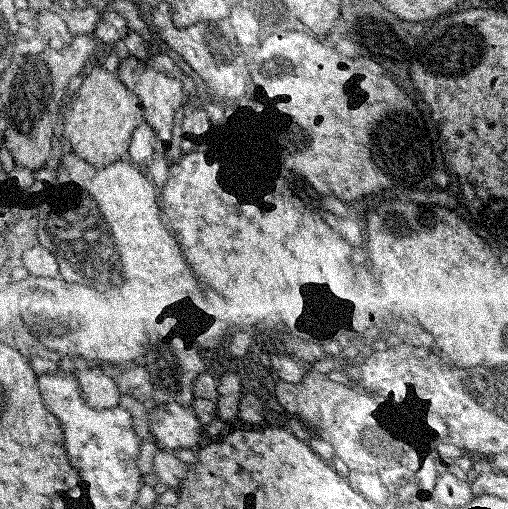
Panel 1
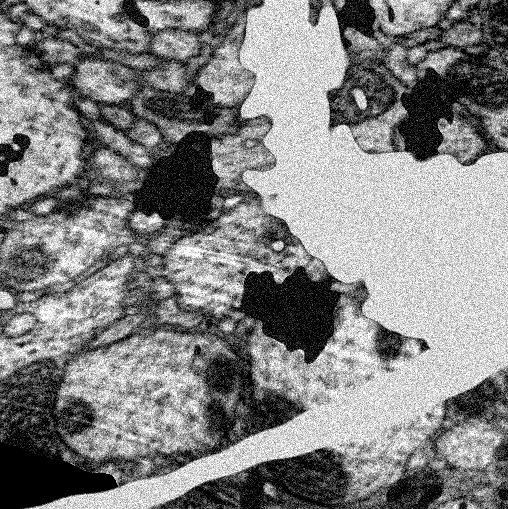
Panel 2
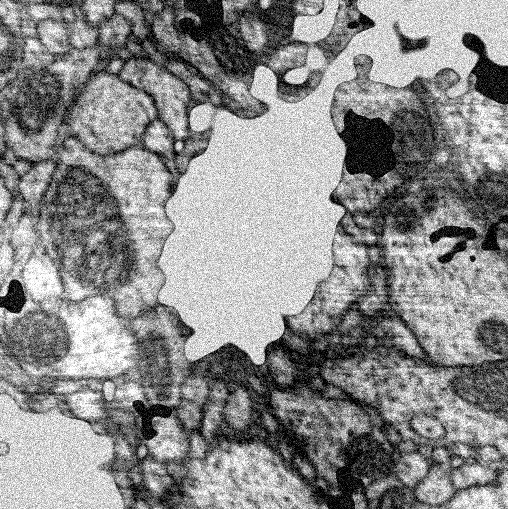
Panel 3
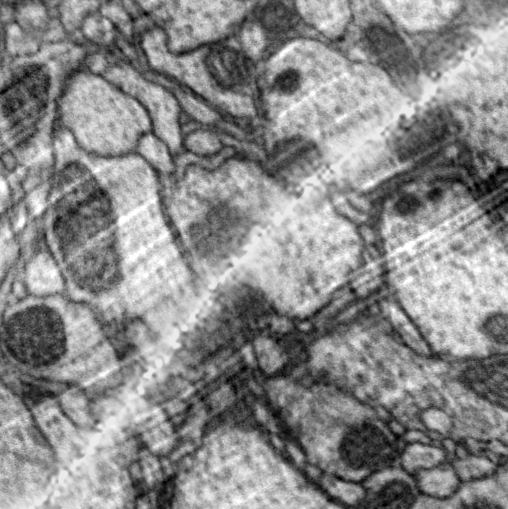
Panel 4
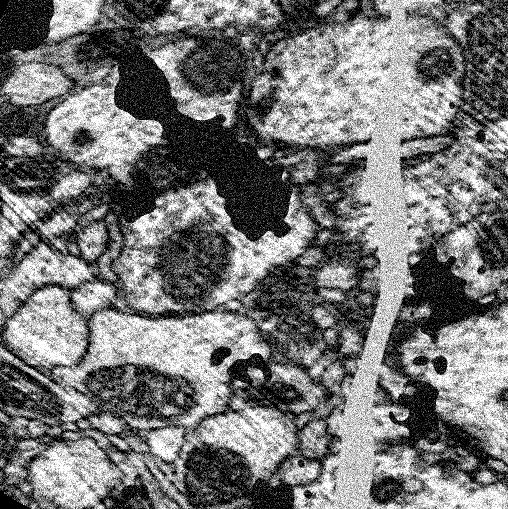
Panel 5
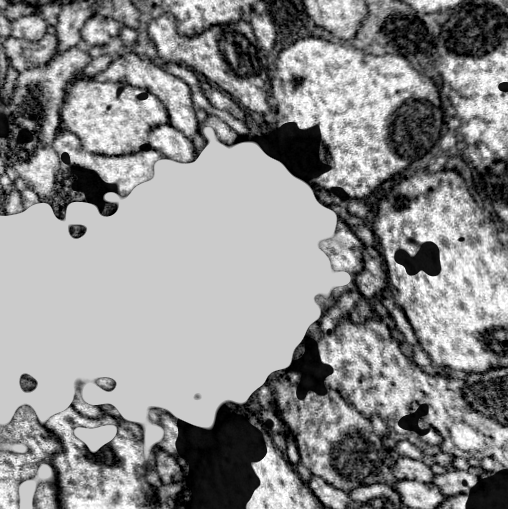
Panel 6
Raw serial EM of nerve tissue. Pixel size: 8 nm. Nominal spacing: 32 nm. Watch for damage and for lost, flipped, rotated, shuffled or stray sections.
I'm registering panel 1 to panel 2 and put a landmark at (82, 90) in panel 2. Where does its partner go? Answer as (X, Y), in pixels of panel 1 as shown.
(196, 437)

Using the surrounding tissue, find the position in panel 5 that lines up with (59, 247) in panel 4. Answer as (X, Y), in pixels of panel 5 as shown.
(150, 420)

